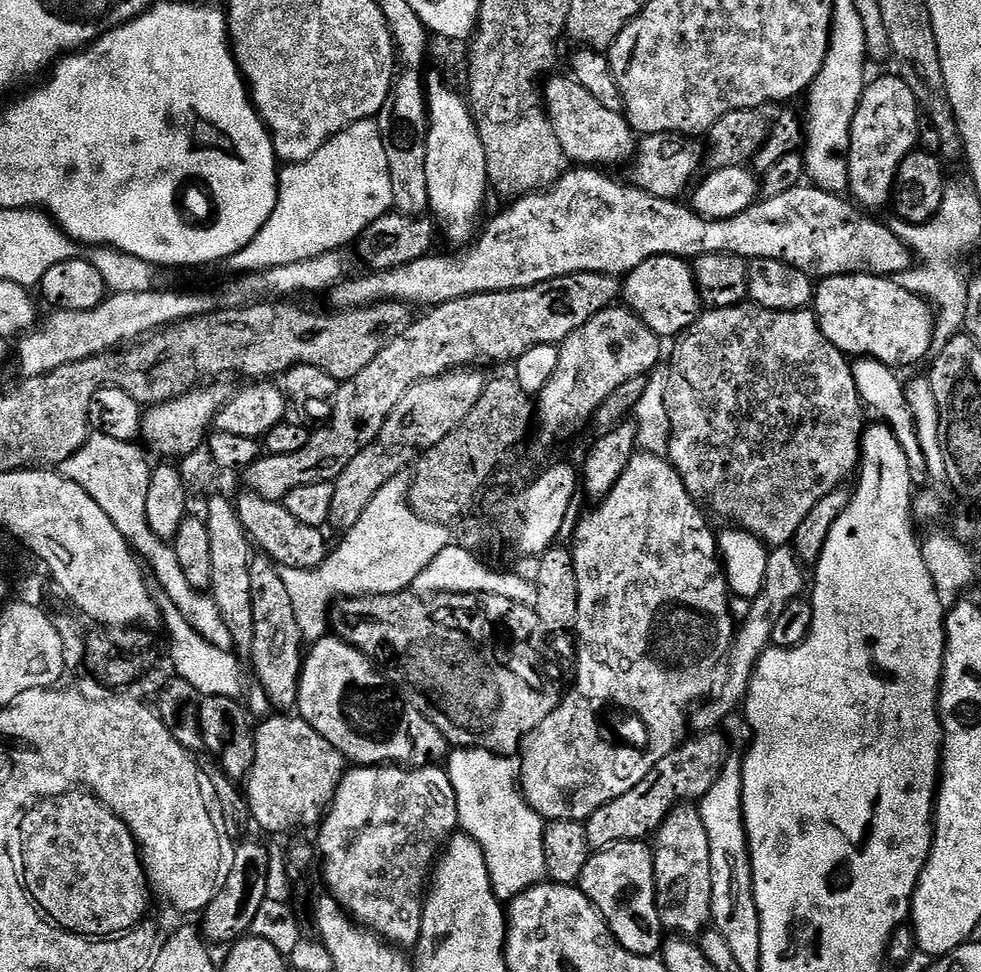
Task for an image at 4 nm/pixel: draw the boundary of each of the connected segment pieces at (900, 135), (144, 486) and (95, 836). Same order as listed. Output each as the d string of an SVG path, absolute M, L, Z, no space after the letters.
M898 74L880 76L865 87L850 130L848 154L850 196L861 209L884 208L893 203L896 175L901 162L917 147L921 119L910 86Z
M93 431L75 454L59 464L58 471L70 482L77 483L86 490L102 508L103 513L114 522L114 526L118 526L118 532L127 541L129 548L146 566L148 564L164 592L165 599L174 602L174 606L191 628L196 630L200 637L206 638L212 646L231 651L231 636L215 602L210 595L194 588L187 581L186 574L179 565L175 547L158 538L154 530L150 529L150 522L146 522L146 490L150 490L153 465L148 464L143 450L145 451L139 443L118 441L116 438Z
M73 790L45 796L20 819L18 855L30 898L61 932L77 938L115 938L145 919L150 889L132 832L91 792Z

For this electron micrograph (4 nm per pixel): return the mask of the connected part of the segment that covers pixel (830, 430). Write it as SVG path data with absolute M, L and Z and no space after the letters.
M745 302L734 306L733 308L714 308L705 311L699 316L685 332L680 333L675 341L676 349L672 352L672 365L668 368L668 376L664 380L664 397L666 398L666 410L670 414L670 426L672 427L672 437L670 438L670 446L668 447L667 459L676 468L676 473L682 478L682 482L686 486L686 490L691 494L692 499L699 502L705 509L717 512L724 520L729 520L729 525L735 526L741 533L749 532L752 536L757 536L760 540L765 540L768 546L788 546L795 541L798 526L802 526L802 522L806 518L806 514L810 514L810 510L814 510L814 506L818 506L818 502L822 502L822 498L826 498L826 494L830 494L834 489L841 487L845 483L844 479L848 475L857 471L860 463L860 442L866 427L866 409L863 400L858 394L858 386L854 386L854 374L852 373L852 365L849 357L838 350L838 346L834 346L834 342L830 342L826 338L826 334L822 334L820 324L816 321L816 313L812 310L801 310L799 312L779 312L778 310L770 310L769 308L759 308L757 304Z

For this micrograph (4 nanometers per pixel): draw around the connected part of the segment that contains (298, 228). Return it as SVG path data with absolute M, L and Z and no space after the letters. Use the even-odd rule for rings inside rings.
M375 119L359 120L338 135L330 137L310 158L301 164L289 164L278 172L276 205L262 230L249 244L228 257L226 267L232 274L265 272L274 266L290 266L290 262L306 262L327 252L343 249L343 244L355 242L378 218L393 211L390 194L390 166L386 166L386 150L382 150L382 134L378 134Z

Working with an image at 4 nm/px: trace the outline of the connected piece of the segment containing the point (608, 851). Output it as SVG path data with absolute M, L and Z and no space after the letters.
M624 840L620 844L611 844L610 847L599 849L595 854L589 855L586 870L582 870L578 887L586 893L589 902L599 910L607 924L612 926L615 925L615 920L620 920L624 928L617 927L614 935L623 948L639 956L656 956L661 951L666 929L660 922L656 905L656 879L652 861L654 852L646 845L644 840Z

